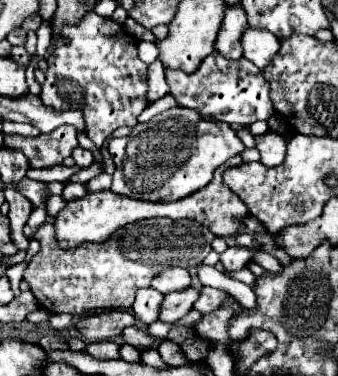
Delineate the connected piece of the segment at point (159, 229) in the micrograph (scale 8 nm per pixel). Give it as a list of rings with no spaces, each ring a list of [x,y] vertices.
[[[148,218],[142,222],[132,222],[126,228],[120,228],[110,236],[110,240],[100,244],[80,244],[78,248],[70,252],[62,252],[58,248],[58,242],[54,240],[54,226],[50,222],[42,224],[34,238],[40,242],[40,250],[32,256],[28,268],[24,270],[24,280],[30,284],[32,294],[36,296],[40,308],[44,308],[50,314],[66,312],[72,316],[84,316],[90,312],[100,310],[130,310],[134,304],[134,294],[140,288],[150,286],[152,278],[164,270],[164,266],[170,264],[182,264],[182,266],[194,266],[202,264],[202,260],[212,250],[212,240],[216,238],[206,226],[198,224],[196,220],[170,220],[170,218]]]

